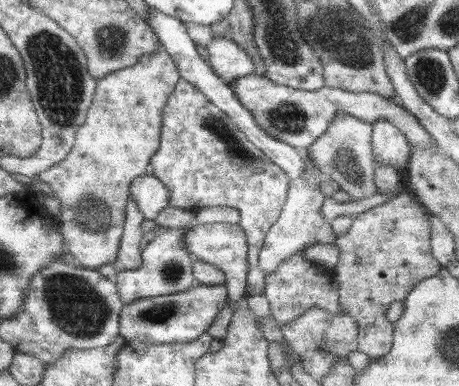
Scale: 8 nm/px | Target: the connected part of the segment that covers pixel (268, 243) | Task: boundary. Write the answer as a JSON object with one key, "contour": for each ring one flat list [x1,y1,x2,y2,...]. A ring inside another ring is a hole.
{"contour":[[308,151,306,153,306,168,297,180,289,183,286,201,275,224,268,230,266,238,258,254,258,265,264,274,276,272,284,260,301,252,305,247,316,243,333,243,335,234,329,221,321,215,321,205,325,194,319,189,319,175,321,171,312,163]]}

